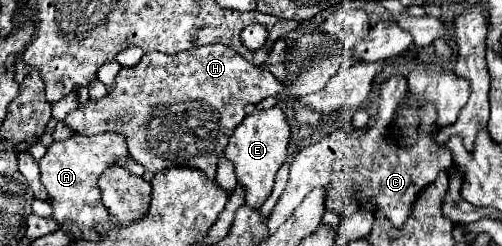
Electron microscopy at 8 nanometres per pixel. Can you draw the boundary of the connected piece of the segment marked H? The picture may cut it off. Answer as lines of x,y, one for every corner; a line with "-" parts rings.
223,45
193,47
177,55
147,53
133,67
121,67
113,91
101,101
87,101
67,115
65,123
85,135
119,133
127,139
129,155
157,173
167,167
199,167
215,175
219,155
229,143
235,127
245,117
247,103
277,97
283,91
271,73
259,71
253,63

